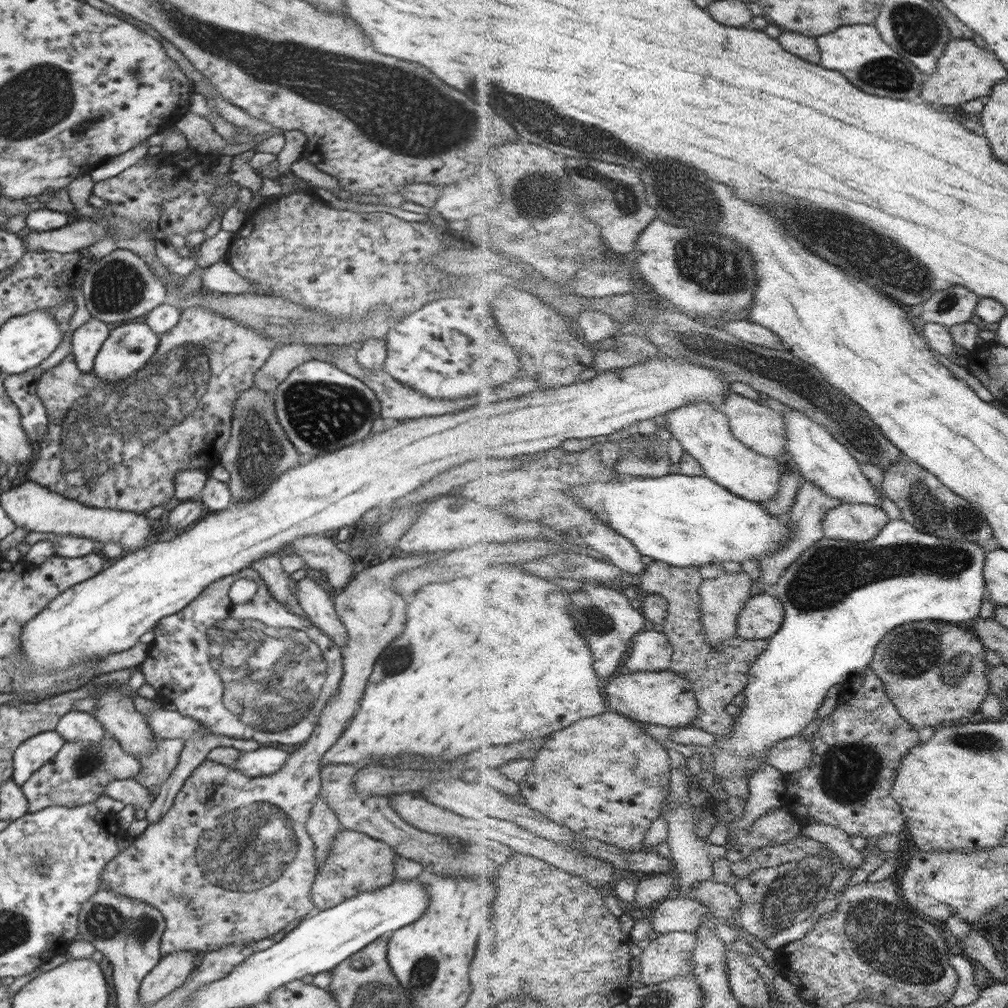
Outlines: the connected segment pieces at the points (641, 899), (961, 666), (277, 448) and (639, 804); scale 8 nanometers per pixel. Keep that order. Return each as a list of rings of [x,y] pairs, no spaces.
[[[659,874],[657,877],[643,878],[638,882],[636,900],[631,908],[637,912],[649,912],[654,900],[667,899],[674,890],[674,876],[676,874]]]
[[[938,620],[907,622],[906,626],[903,624],[888,634],[881,644],[871,665],[878,676],[883,678],[890,698],[897,703],[902,715],[918,731],[926,727],[936,727],[944,722],[970,719],[990,691],[986,648],[976,633],[957,626],[956,622],[946,623]]]
[[[254,384],[252,388],[243,390],[238,398],[234,401],[233,413],[231,418],[231,435],[225,449],[221,452],[219,462],[230,473],[230,480],[227,482],[231,494],[231,502],[239,500],[248,500],[256,498],[281,475],[293,468],[296,468],[300,462],[298,461],[299,452],[294,450],[288,442],[288,437],[283,431],[281,424],[277,420],[275,412],[275,404],[272,404],[273,393],[262,390]]]
[[[615,710],[556,731],[538,752],[531,770],[526,781],[516,787],[528,805],[553,818],[565,829],[570,828],[626,851],[645,848],[646,836],[652,824],[662,816],[666,799],[673,789],[674,770],[667,747],[650,735],[645,725]]]

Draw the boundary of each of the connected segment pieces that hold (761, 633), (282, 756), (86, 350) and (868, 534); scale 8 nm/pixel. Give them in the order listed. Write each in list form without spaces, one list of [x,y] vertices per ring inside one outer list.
[[[774,591],[754,594],[742,611],[740,635],[745,639],[772,639],[783,629],[785,602]]]
[[[260,748],[250,752],[240,752],[240,759],[232,768],[250,778],[270,776],[282,769],[288,756],[288,752],[280,748]]]
[[[90,319],[78,327],[72,335],[72,354],[77,368],[84,373],[93,371],[94,361],[102,343],[110,334],[108,323]]]
[[[844,503],[828,512],[825,536],[840,540],[874,540],[891,521],[883,506],[870,503]]]

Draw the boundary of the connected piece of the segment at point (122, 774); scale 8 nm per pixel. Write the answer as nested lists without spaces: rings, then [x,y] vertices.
[[[108,734],[102,742],[86,748],[78,742],[66,743],[56,756],[41,766],[21,790],[29,802],[28,813],[35,813],[50,806],[74,808],[94,803],[100,796],[104,796],[106,785],[116,780],[136,779],[140,768],[140,760],[123,750]]]

